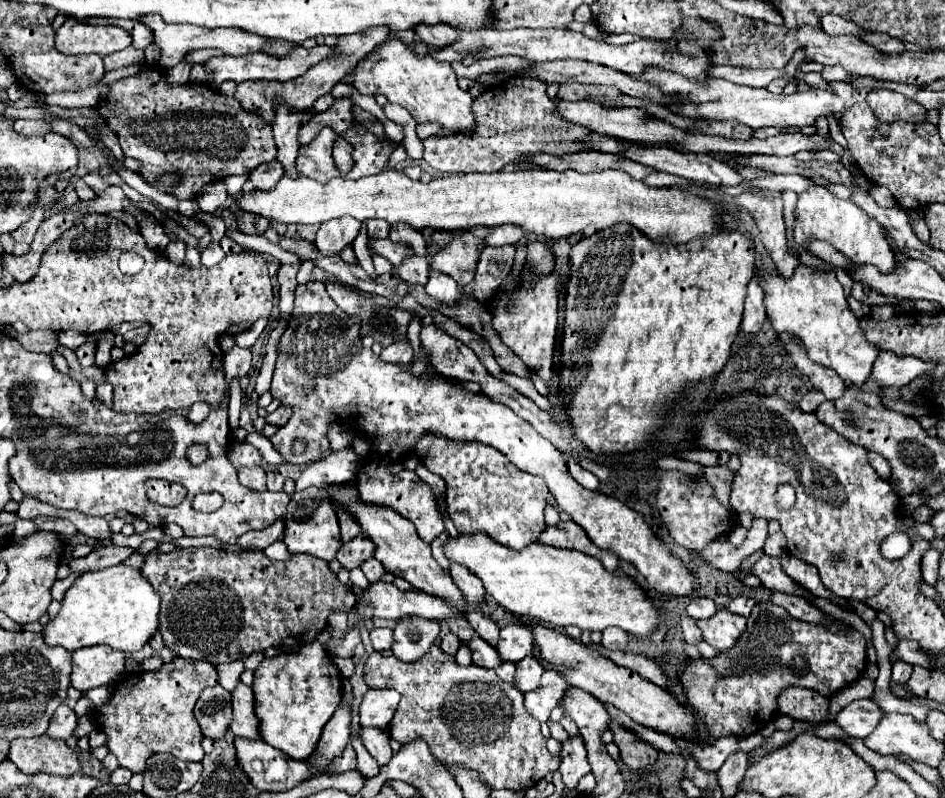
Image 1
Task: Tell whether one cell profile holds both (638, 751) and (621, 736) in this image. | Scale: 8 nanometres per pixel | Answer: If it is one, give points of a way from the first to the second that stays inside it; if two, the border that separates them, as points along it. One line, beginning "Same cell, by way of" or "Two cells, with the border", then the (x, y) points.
Same cell, by way of (627, 746)

